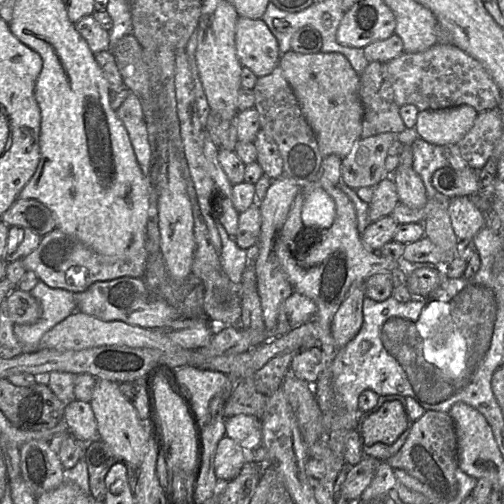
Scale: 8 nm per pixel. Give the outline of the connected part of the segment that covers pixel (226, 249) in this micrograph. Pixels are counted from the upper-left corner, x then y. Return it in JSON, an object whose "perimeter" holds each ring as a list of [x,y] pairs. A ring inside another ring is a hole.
{"perimeter":[[[219,221],[217,231],[221,239],[220,262],[223,273],[232,282],[241,284],[243,272],[249,264],[248,253],[237,245],[235,237],[229,236]]]}

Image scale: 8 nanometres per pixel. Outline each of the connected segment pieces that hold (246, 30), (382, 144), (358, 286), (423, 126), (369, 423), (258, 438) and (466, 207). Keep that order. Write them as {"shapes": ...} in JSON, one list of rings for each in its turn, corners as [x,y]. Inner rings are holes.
{"shapes":[[[[239,16],[236,23],[235,46],[242,66],[250,69],[258,78],[269,75],[278,66],[282,55],[276,38],[262,19]]],[[[391,132],[359,139],[350,153],[342,158],[342,182],[349,188],[357,190],[375,187],[388,178],[386,170],[388,149],[396,139],[396,134]]],[[[364,281],[355,282],[335,312],[330,324],[330,333],[337,350],[343,348],[360,331],[363,323],[362,304],[365,297]]],[[[468,105],[420,111],[415,128],[420,138],[436,146],[455,145],[472,128],[477,115]]],[[[400,401],[384,402],[378,410],[364,414],[359,431],[363,445],[392,444],[412,422]]],[[[237,414],[224,420],[225,436],[233,439],[248,454],[262,446],[261,421],[251,415]]],[[[468,196],[451,199],[448,212],[452,228],[459,240],[473,239],[487,224],[487,216],[472,203]]]]}

